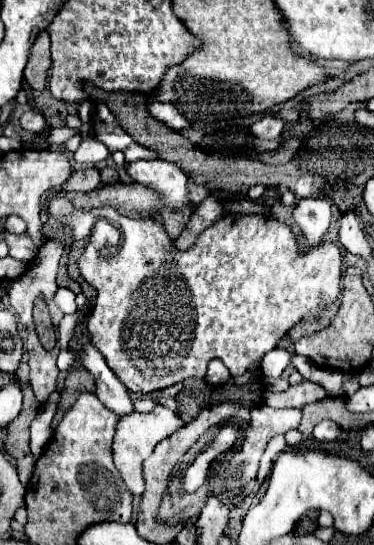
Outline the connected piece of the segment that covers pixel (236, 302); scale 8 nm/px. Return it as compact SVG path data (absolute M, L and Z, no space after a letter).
M58 193L58 195L54 195L50 199L48 213L54 219L70 225L76 237L90 235L90 231L92 231L92 227L96 225L98 219L106 219L108 223L112 223L120 231L120 235L122 235L122 245L120 245L118 253L110 257L110 277L102 277L102 279L98 279L98 283L90 283L96 289L98 295L96 295L94 311L88 317L88 333L90 333L92 343L104 355L108 367L128 387L130 393L152 393L152 391L158 391L158 389L172 387L172 385L176 385L176 383L180 383L184 379L190 379L190 377L204 377L206 375L206 365L212 359L220 359L228 367L230 375L244 375L246 369L252 363L260 361L268 351L272 351L278 345L278 341L300 319L304 319L304 317L316 317L324 307L328 307L334 299L338 299L340 291L342 291L342 287L340 287L340 283L342 283L342 271L340 271L340 267L342 267L342 253L340 253L340 249L334 243L320 243L320 245L316 245L312 249L302 249L300 241L292 233L292 229L286 223L282 223L282 221L278 221L274 217L266 217L266 215L242 215L242 217L240 215L228 215L222 221L218 221L212 227L208 227L206 231L202 231L198 235L198 245L192 245L186 251L176 251L174 245L172 245L172 241L170 241L170 237L166 235L166 231L160 229L160 225L154 219L128 219L128 217L120 217L120 215L116 215L116 217L104 217L104 207L92 209L92 211L80 211L80 209L74 209L72 203L68 199L64 199L62 193Z

